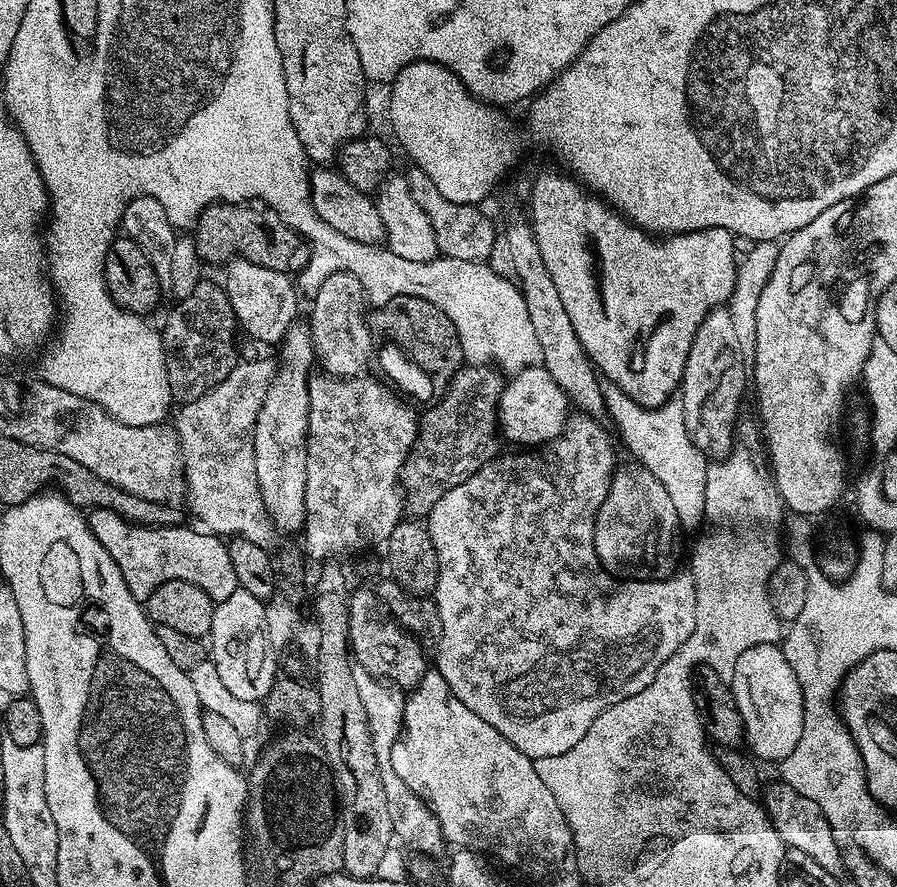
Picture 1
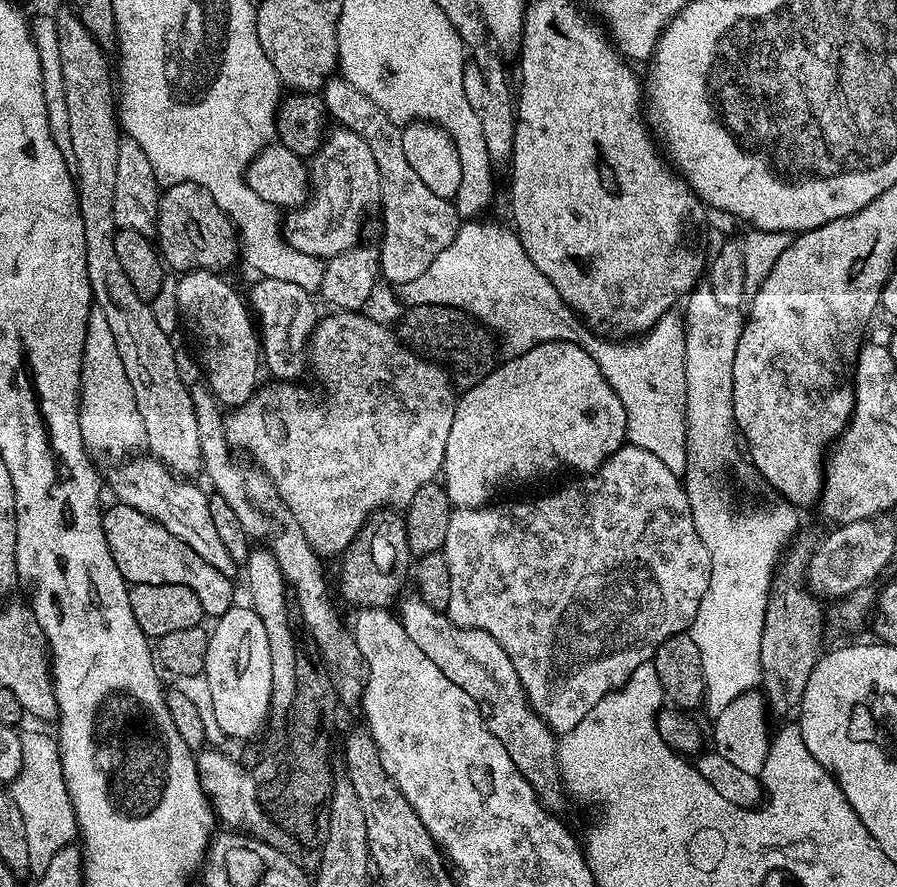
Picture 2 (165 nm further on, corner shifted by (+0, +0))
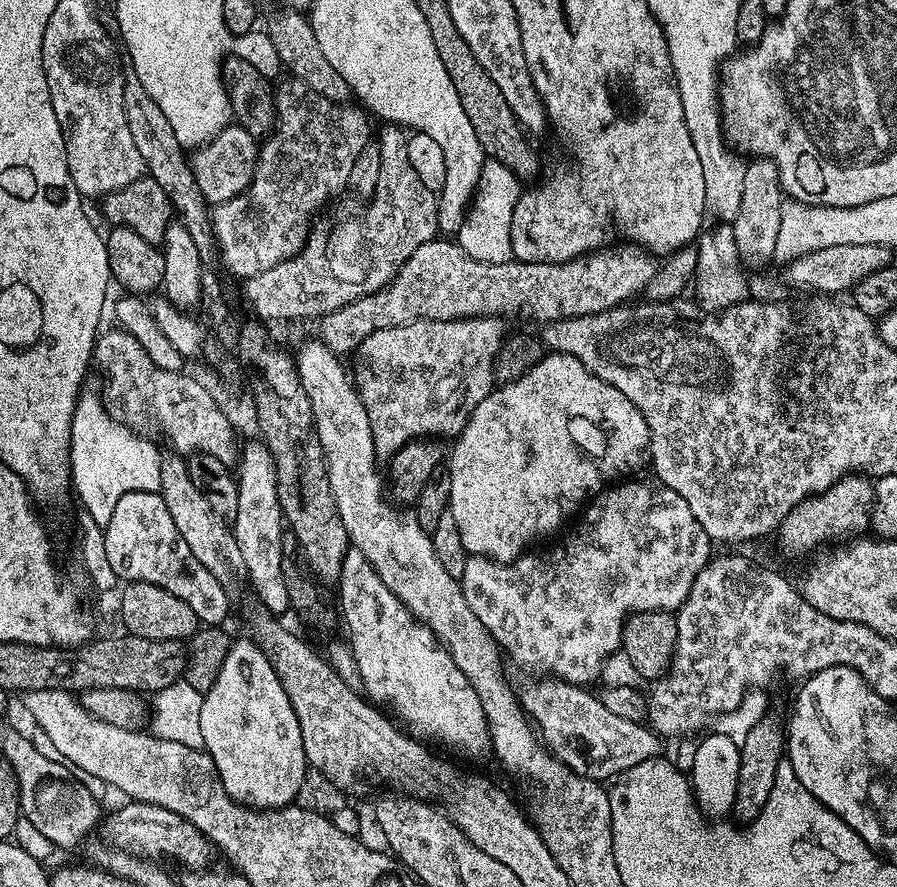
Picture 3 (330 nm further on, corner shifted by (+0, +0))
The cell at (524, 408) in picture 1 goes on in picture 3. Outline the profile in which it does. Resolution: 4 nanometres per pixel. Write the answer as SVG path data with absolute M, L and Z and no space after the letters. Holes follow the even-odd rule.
M549 351L536 364L533 364L528 371L521 374L516 380L501 383L490 395L482 398L478 406L468 416L466 426L455 437L453 448L450 448L450 455L446 460L446 471L450 482L450 498L448 499L448 511L454 514L454 522L458 525L458 535L462 538L462 546L469 556L485 556L491 560L496 560L499 564L509 564L512 560L517 560L519 556L525 555L527 544L535 542L539 536L544 536L547 532L556 532L568 519L581 511L582 506L598 492L605 488L631 477L640 467L645 467L648 450L648 426L642 410L622 394L614 386L610 386L602 378L598 378L595 372L586 370L578 358L570 354Z

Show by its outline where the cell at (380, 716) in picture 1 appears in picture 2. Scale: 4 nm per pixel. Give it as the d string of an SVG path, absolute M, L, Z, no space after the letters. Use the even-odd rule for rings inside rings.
M193 387L192 405L198 418L198 434L202 442L202 458L204 459L203 475L212 479L217 493L226 498L226 503L234 510L238 522L247 530L249 537L259 540L263 547L274 554L274 562L278 562L278 570L282 570L284 581L290 585L294 597L294 608L300 611L308 632L314 643L320 647L319 659L332 675L339 703L359 705L364 699L366 669L364 659L358 650L358 642L351 631L344 629L336 608L332 605L332 596L328 593L328 580L324 577L325 561L306 542L306 534L302 534L302 526L298 518L282 502L278 490L273 486L268 473L255 463L243 464L228 447L228 439L224 433L222 408L215 396L207 387Z

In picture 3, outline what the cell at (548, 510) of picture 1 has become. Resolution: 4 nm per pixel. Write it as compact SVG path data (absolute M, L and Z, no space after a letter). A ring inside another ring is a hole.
M628 478L623 482L617 482L602 492L596 493L588 501L586 507L579 513L575 521L576 532L572 532L561 544L553 546L549 552L544 552L541 556L531 556L525 554L519 556L517 560L512 560L509 564L499 564L496 560L491 560L485 556L469 556L466 562L466 570L462 570L459 576L460 589L466 598L466 606L474 610L474 618L486 626L486 630L496 643L500 645L505 653L508 652L524 668L533 668L536 674L547 674L557 680L564 680L568 684L579 684L581 686L591 685L591 680L599 681L604 671L604 663L611 652L619 652L622 648L624 638L624 622L635 612L670 612L675 613L686 602L690 594L690 586L694 586L694 578L698 578L700 571L708 565L710 557L713 555L714 541L698 526L698 518L694 518L690 506L686 506L686 498L682 494L670 490L670 486L652 480L636 480L640 478Z

